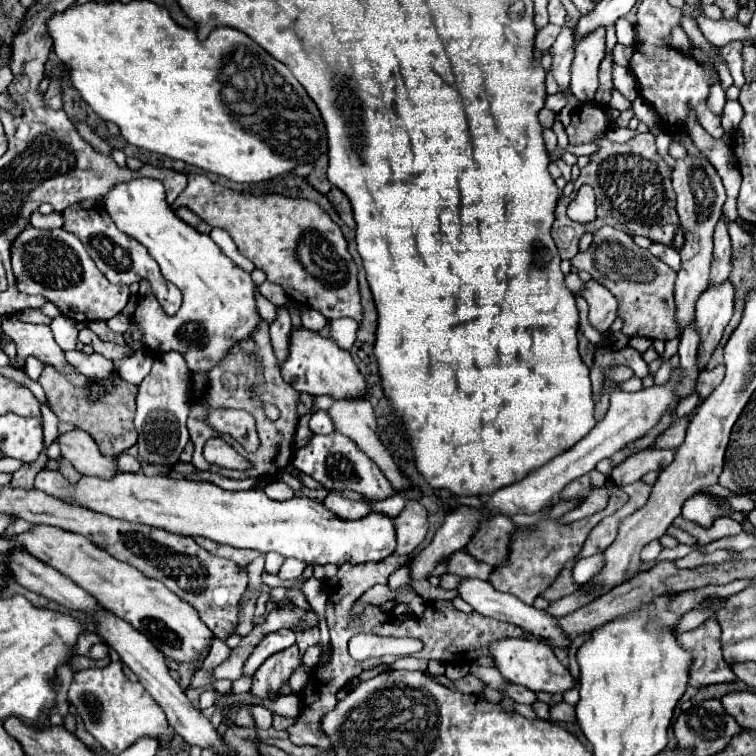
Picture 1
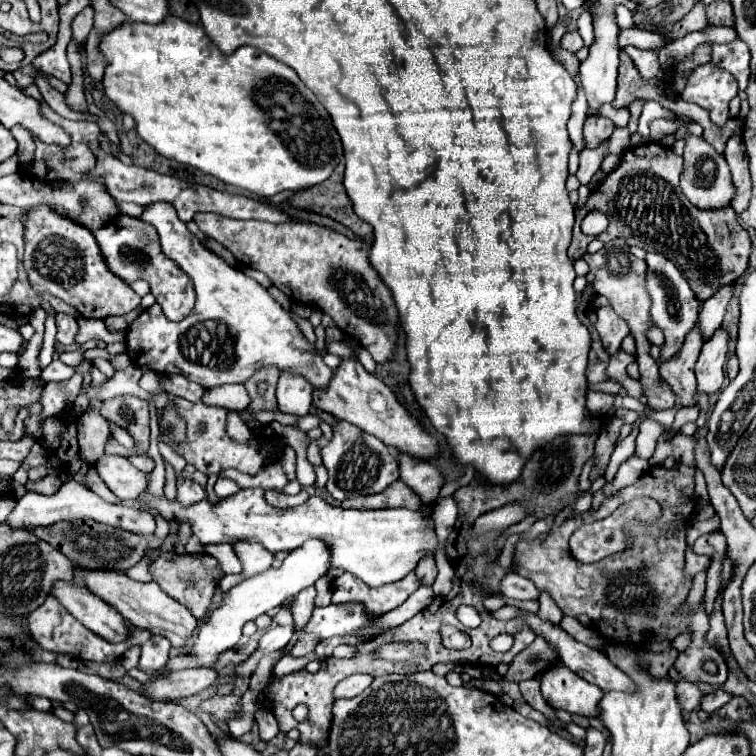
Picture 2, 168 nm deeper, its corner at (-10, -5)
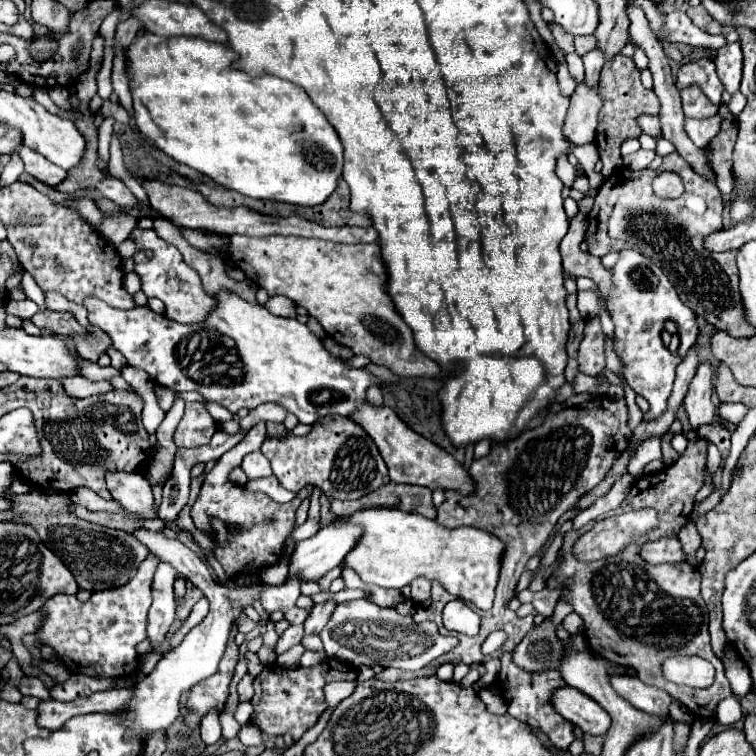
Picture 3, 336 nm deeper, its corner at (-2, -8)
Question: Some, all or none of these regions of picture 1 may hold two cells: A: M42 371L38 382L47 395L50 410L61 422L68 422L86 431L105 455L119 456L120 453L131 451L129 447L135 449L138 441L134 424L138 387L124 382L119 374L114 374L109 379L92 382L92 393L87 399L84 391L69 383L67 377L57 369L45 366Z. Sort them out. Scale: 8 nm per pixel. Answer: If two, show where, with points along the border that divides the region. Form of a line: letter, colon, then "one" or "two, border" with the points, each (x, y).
A: one

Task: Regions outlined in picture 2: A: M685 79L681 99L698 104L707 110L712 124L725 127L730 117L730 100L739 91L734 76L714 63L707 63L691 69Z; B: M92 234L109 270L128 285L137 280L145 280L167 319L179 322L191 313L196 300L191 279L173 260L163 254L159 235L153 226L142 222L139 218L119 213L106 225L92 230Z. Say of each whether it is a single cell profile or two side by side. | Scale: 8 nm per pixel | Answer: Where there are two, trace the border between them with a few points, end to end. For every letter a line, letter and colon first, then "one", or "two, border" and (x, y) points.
A: one
B: one

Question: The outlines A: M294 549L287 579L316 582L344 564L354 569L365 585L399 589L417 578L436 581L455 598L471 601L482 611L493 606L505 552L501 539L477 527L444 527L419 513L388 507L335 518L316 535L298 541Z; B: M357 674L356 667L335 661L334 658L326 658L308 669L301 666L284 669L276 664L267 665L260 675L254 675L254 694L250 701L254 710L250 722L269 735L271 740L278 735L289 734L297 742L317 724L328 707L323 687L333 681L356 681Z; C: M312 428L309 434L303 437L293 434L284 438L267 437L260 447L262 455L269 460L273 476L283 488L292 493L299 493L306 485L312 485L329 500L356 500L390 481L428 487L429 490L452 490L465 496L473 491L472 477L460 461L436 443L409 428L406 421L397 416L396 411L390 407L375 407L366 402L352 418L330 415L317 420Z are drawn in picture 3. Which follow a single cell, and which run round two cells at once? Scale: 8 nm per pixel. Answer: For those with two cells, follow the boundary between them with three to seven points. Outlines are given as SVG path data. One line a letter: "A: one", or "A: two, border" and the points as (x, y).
A: two, border (331, 523), (353, 522), (363, 530), (359, 540), (343, 559), (344, 563)
B: one
C: two, border (351, 418), (374, 442), (386, 466), (390, 480)

